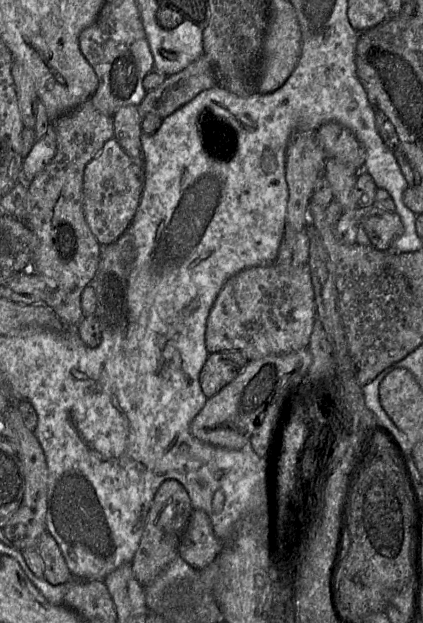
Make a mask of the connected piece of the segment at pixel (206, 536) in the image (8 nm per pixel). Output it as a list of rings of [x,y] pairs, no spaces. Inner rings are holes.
[[[194,509],[180,541],[179,555],[194,568],[201,570],[214,561],[222,547],[209,516]]]

